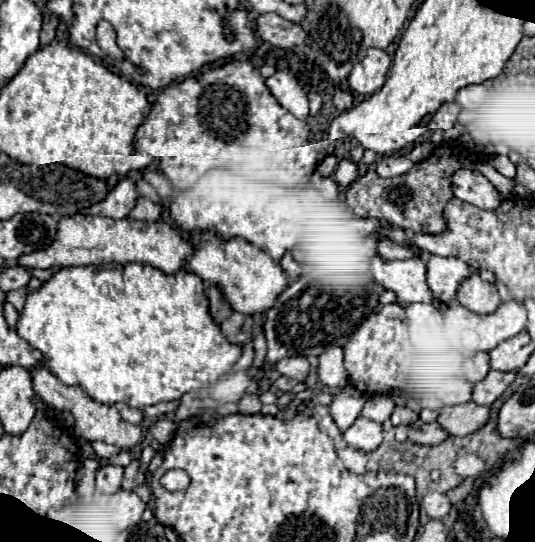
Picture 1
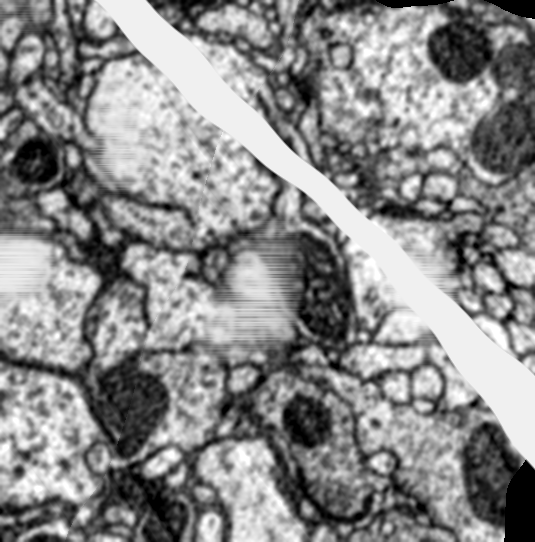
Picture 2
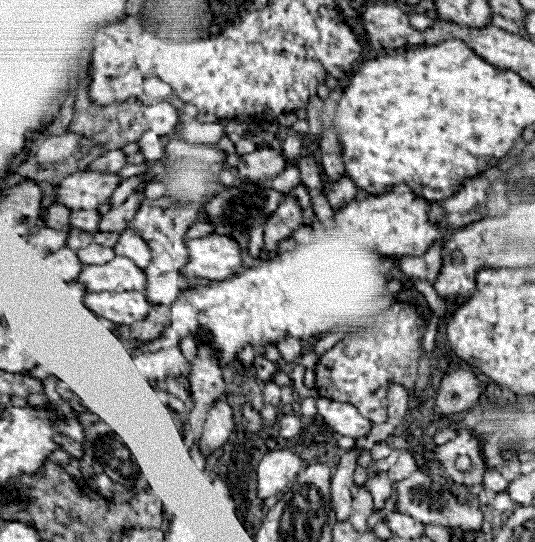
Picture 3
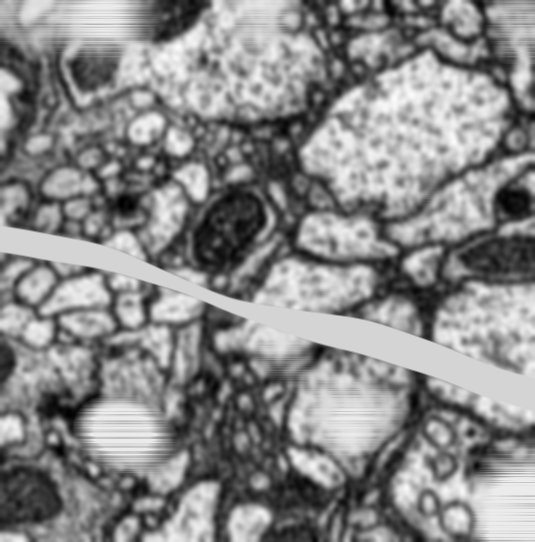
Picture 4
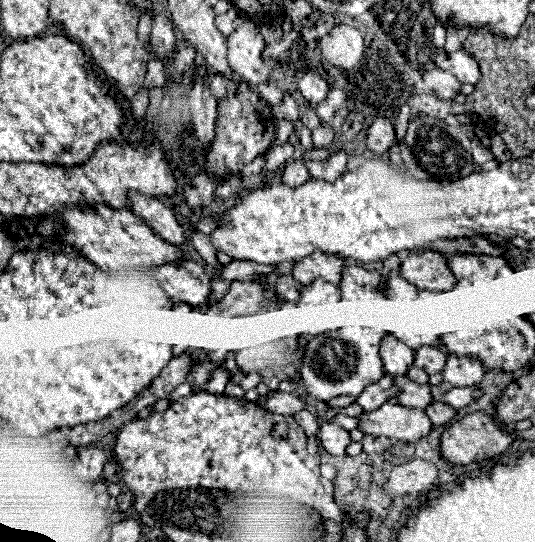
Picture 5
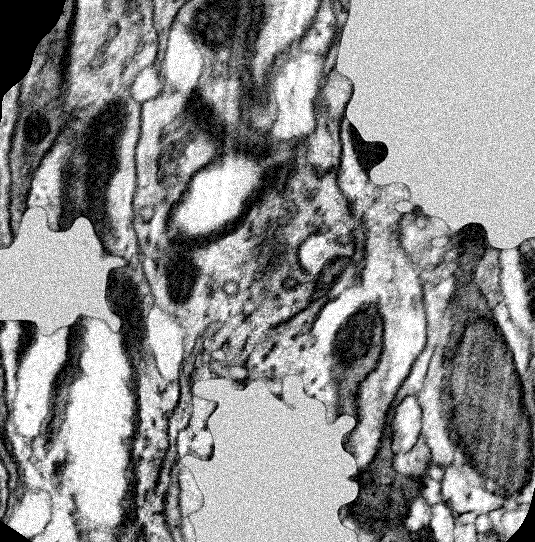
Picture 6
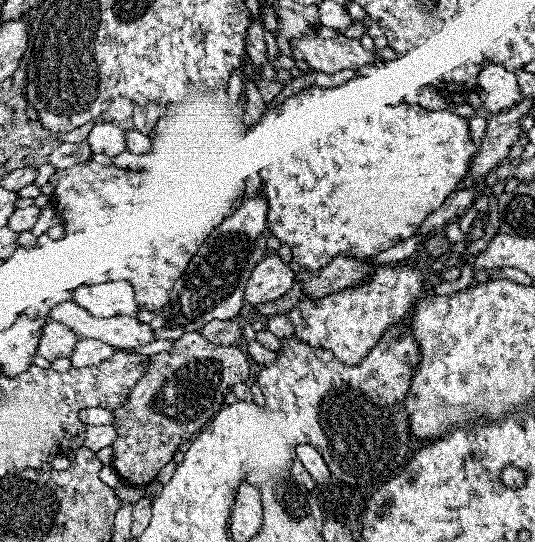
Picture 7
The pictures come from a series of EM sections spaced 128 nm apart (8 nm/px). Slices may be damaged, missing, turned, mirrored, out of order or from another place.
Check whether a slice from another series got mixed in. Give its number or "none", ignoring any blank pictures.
6

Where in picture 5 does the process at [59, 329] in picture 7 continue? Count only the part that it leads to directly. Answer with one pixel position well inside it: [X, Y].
[427, 269]

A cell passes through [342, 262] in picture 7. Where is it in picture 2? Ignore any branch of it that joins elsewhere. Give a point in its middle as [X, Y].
[170, 229]

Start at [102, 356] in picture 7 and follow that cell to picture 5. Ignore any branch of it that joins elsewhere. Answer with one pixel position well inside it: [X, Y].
[344, 361]

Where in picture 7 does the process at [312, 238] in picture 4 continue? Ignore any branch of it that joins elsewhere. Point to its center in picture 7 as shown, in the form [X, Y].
[273, 278]

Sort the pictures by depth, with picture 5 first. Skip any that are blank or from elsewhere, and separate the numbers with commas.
5, 3, 4, 1, 2, 7

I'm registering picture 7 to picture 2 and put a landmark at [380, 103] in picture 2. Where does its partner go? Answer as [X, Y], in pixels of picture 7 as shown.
[193, 59]

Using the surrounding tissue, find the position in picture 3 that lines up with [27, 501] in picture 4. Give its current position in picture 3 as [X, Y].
[24, 506]

